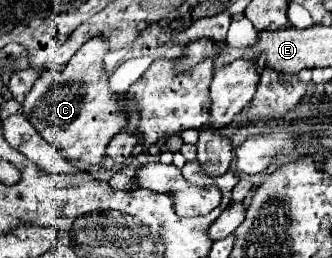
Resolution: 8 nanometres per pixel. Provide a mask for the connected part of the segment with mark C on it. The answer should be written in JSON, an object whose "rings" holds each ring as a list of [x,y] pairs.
{"rings":[[[101,39],[87,41],[63,71],[45,71],[45,75],[39,75],[23,101],[23,115],[29,123],[69,161],[101,163],[107,143],[125,127],[125,107],[117,103],[101,67],[105,51],[107,45]]]}

